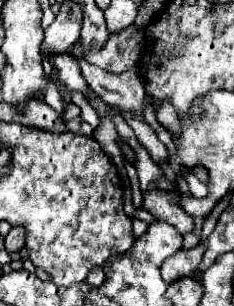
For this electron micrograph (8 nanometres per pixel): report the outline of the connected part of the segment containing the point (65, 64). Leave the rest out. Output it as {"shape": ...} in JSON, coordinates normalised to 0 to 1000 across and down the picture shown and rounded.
{"shape":[[[239,176],[239,183],[214,183],[214,203],[248,222],[248,255],[291,281],[291,294],[333,294],[333,301],[350,301],[350,307],[385,327],[385,340],[393,340],[410,359],[462,353],[462,346],[444,346],[444,340],[419,327],[419,314],[393,307],[393,294],[385,294],[376,275],[359,268],[325,190],[308,190],[299,176]]]}

